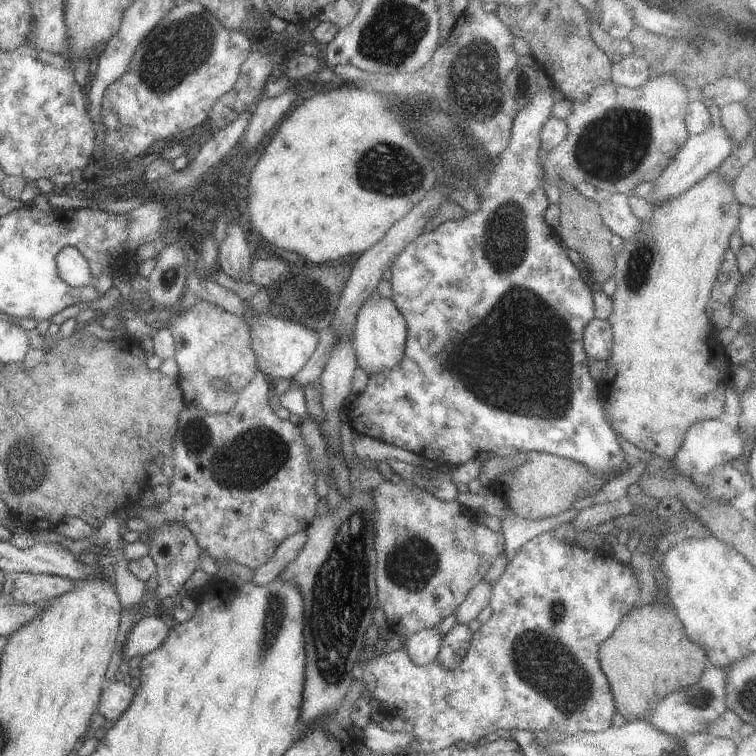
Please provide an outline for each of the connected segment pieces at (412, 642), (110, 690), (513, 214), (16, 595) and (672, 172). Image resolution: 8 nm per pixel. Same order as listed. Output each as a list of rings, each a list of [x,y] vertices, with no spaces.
[[[425,627],[404,639],[402,647],[413,664],[425,666],[425,664],[433,662],[437,650],[441,646],[441,638],[443,635],[439,634],[436,627]]]
[[[118,678],[105,680],[103,692],[99,694],[97,701],[97,714],[101,714],[106,720],[117,720],[127,710],[127,706],[131,704],[133,694],[135,694],[135,689],[122,683]]]
[[[537,90],[529,104],[520,106],[509,128],[509,142],[507,146],[492,160],[491,170],[487,178],[480,179],[483,186],[475,193],[479,206],[473,212],[466,212],[463,218],[447,219],[438,224],[433,230],[419,233],[397,254],[390,266],[391,302],[401,313],[405,321],[406,336],[401,362],[385,372],[375,372],[368,376],[365,388],[356,395],[356,401],[347,406],[346,423],[353,432],[369,436],[375,440],[389,442],[403,450],[413,452],[425,459],[432,460],[438,466],[463,464],[478,452],[493,452],[496,456],[513,456],[519,452],[541,451],[560,455],[587,466],[591,472],[605,474],[607,478],[625,472],[626,454],[615,438],[615,434],[603,414],[599,384],[587,373],[587,360],[582,347],[582,332],[587,323],[594,317],[592,292],[588,281],[581,274],[577,266],[569,260],[567,248],[562,245],[559,236],[552,227],[545,225],[543,213],[549,202],[541,188],[541,173],[537,160],[539,148],[539,129],[543,121],[551,116],[550,108],[560,99],[557,90]]]
[[[16,573],[13,577],[11,600],[15,604],[47,602],[73,588],[73,582],[65,577],[45,573]]]
[[[710,123],[707,130],[688,136],[687,140],[681,144],[681,148],[675,152],[675,156],[671,158],[671,162],[667,164],[667,168],[653,182],[652,196],[648,200],[650,207],[663,200],[679,196],[689,186],[699,182],[705,174],[716,169],[733,150],[733,142],[729,140],[729,136],[725,132],[727,130],[721,126],[721,123]]]

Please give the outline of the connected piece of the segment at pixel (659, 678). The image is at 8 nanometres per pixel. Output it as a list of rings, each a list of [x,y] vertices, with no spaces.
[[[656,599],[651,604],[631,608],[599,644],[597,658],[616,712],[629,721],[643,721],[650,706],[665,694],[695,684],[707,665],[705,651],[685,636],[671,608]]]

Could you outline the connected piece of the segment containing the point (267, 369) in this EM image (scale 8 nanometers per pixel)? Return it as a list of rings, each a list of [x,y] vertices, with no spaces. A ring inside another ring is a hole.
[[[253,313],[246,321],[258,371],[263,372],[272,383],[295,376],[317,346],[319,333],[307,330],[292,320],[275,318],[267,313]]]

